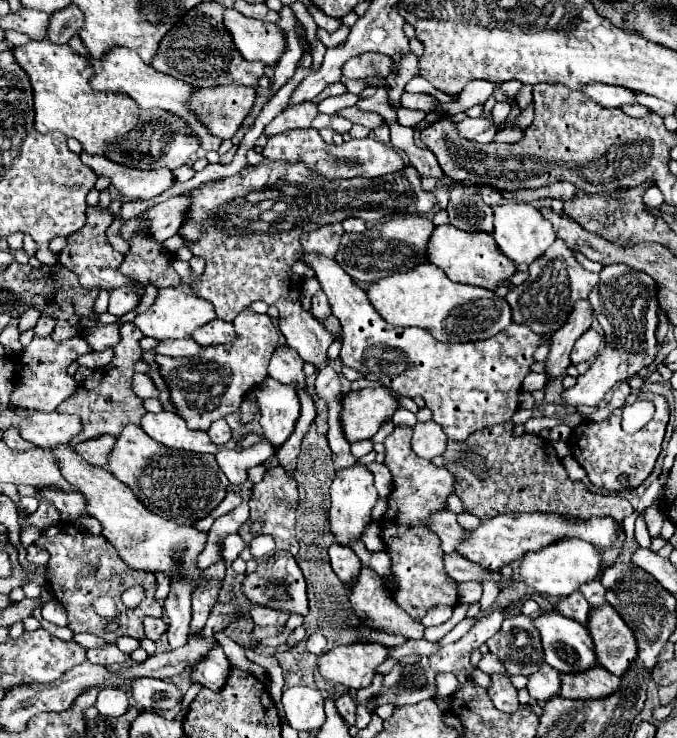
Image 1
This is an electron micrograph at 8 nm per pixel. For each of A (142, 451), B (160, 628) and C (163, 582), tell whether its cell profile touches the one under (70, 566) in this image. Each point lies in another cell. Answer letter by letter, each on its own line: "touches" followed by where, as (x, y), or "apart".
A: apart
B: touches (142, 622)
C: touches (156, 588)

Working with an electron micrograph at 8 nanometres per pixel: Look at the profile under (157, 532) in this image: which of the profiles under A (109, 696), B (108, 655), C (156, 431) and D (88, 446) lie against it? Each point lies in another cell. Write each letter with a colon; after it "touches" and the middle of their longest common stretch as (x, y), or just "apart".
A: apart
B: apart
C: apart
D: touches (86, 460)

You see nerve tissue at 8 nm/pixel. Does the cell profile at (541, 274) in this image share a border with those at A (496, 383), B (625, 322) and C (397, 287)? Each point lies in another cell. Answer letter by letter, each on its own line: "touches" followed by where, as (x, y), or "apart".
A: touches (528, 327)
B: touches (594, 286)
C: touches (508, 305)

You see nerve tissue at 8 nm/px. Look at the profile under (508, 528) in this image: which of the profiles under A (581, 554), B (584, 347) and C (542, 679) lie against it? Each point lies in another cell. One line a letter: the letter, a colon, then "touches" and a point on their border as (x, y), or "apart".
A: touches (559, 540)
B: apart
C: apart

